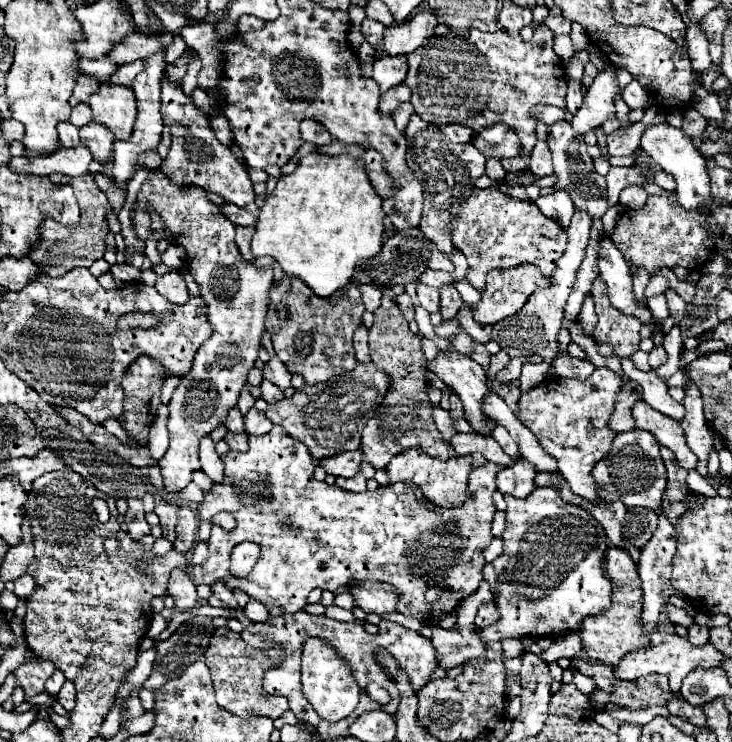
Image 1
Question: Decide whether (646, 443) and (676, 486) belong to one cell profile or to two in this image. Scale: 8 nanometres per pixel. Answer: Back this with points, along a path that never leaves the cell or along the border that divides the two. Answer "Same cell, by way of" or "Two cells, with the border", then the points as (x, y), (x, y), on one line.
Two cells, with the border (660, 510), (662, 496), (664, 495), (667, 486), (667, 470), (664, 461), (662, 460), (662, 457), (659, 453), (661, 445)

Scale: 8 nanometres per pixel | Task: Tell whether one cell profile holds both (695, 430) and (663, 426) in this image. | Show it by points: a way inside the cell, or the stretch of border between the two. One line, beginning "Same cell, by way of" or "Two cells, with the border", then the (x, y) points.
Two cells, with the border (681, 423), (682, 428), (685, 432), (685, 437), (688, 446), (692, 449), (692, 452), (697, 456), (696, 469)

